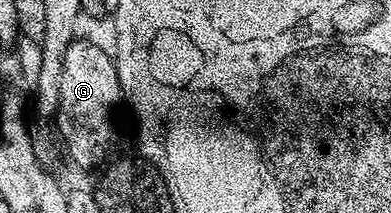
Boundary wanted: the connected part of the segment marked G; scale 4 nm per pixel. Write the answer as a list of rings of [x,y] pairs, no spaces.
[[[72,40],[65,50],[61,70],[57,121],[59,132],[63,135],[63,144],[77,167],[91,168],[94,164],[104,163],[103,155],[111,140],[111,111],[120,100],[119,75],[113,57],[89,41]]]

